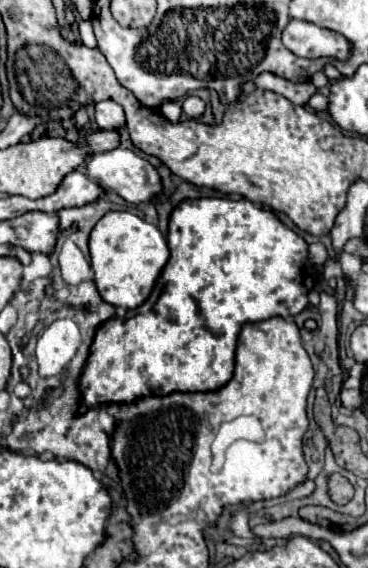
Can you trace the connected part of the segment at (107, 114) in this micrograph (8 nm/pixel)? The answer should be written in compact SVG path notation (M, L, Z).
M103 100L95 104L95 122L101 128L119 128L125 124L125 114L119 104L113 100Z

